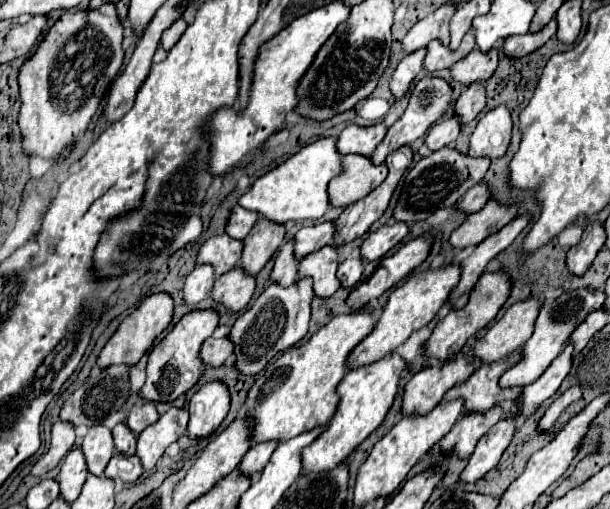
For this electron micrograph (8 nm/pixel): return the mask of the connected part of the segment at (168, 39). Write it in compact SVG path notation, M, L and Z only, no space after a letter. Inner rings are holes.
M178 18L168 30L164 30L164 34L162 34L162 46L164 46L166 50L170 50L170 48L180 40L180 36L184 34L186 28L188 28L186 20L184 20L184 18Z

